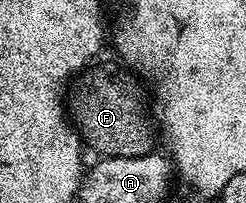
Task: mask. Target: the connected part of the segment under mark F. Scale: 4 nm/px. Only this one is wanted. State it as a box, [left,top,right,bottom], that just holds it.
[67,66,155,158]

